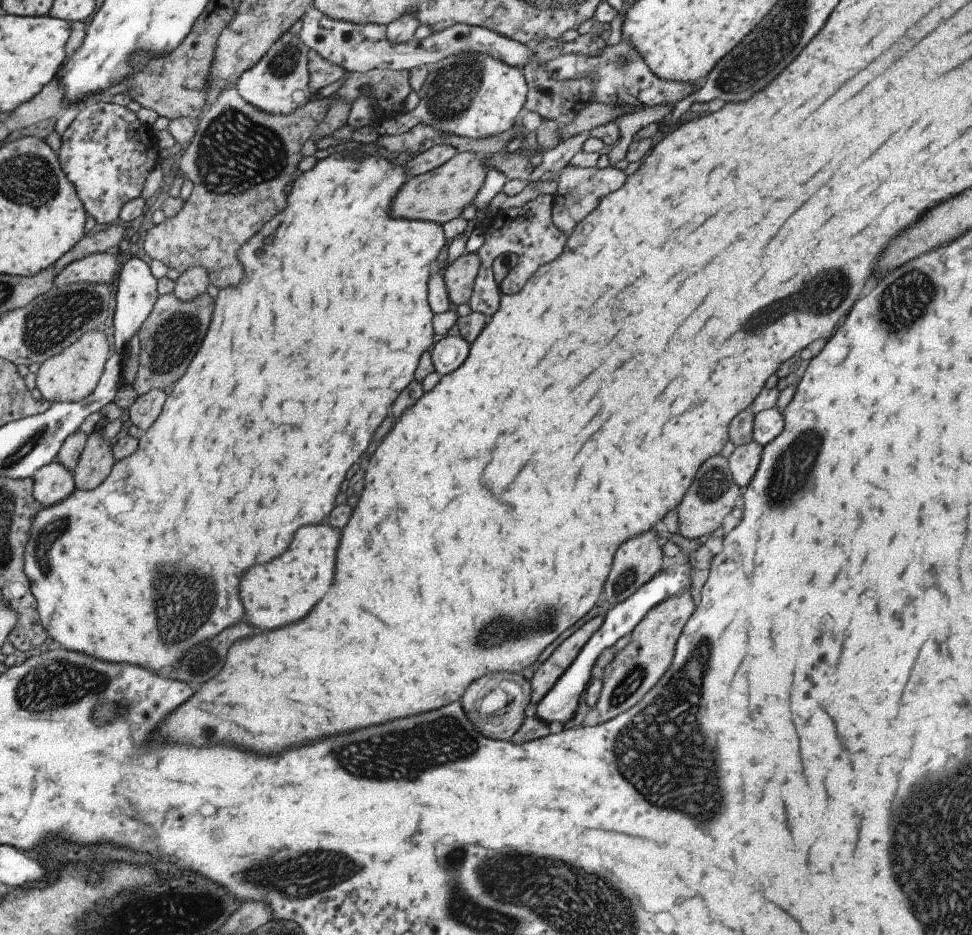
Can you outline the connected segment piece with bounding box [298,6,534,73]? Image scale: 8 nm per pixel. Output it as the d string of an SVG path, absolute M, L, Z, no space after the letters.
M311 6L302 14L301 29L298 37L308 49L314 50L321 58L340 66L351 73L364 73L371 69L391 69L395 71L411 70L414 66L430 66L434 62L449 55L459 53L481 53L502 63L520 68L534 53L524 44L501 36L495 31L455 23L442 31L432 32L428 37L417 39L412 36L402 43L392 43L386 37L386 25L373 23L355 24L352 22L335 20Z

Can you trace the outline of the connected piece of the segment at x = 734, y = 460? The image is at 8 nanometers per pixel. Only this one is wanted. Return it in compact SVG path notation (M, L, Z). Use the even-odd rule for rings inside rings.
M751 440L736 446L727 459L728 469L738 488L747 486L753 473L757 470L762 446Z

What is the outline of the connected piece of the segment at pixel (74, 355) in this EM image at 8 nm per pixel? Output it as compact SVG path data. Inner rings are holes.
M101 328L87 331L74 343L40 363L35 373L35 389L41 398L50 403L61 401L74 402L83 400L94 388L101 376L104 362L109 357L110 338Z

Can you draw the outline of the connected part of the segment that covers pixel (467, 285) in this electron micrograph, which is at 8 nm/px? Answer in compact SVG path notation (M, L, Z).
M463 252L444 268L444 286L451 307L468 304L478 266L477 255Z

